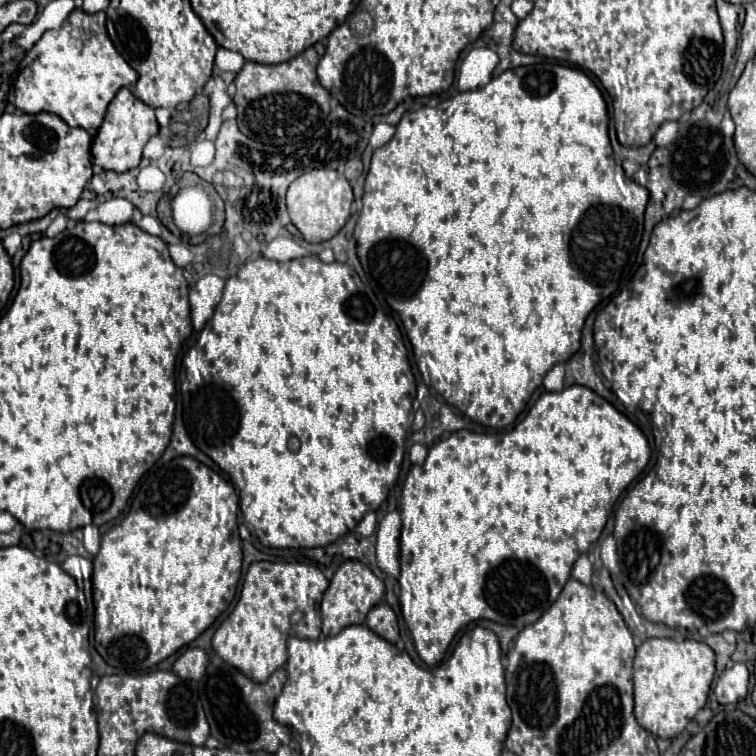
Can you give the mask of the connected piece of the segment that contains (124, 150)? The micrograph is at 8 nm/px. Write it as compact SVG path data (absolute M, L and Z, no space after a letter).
M121 88L111 100L105 120L95 136L95 164L101 166L103 170L115 170L115 172L127 172L131 168L137 168L141 162L143 146L157 132L159 126L153 108L135 98L129 88Z

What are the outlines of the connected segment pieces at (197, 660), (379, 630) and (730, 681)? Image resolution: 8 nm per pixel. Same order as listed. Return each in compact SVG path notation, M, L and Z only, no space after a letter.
M187 648L177 662L173 664L173 672L183 680L199 680L205 674L209 658L201 648Z
M381 602L377 606L371 608L371 612L367 614L367 622L365 622L375 634L379 634L381 638L385 638L387 642L395 644L399 640L399 628L397 628L397 616L391 610L389 604Z
M735 662L729 666L717 680L715 696L719 704L735 704L743 702L749 692L749 670L743 662Z

